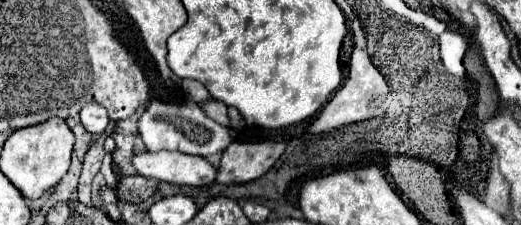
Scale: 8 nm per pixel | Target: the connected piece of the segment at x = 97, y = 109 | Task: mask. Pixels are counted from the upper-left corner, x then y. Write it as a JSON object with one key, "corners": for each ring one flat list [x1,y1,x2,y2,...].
{"corners":[[85,104,81,110,81,124,91,134,105,134,109,126,107,110,101,104]]}

